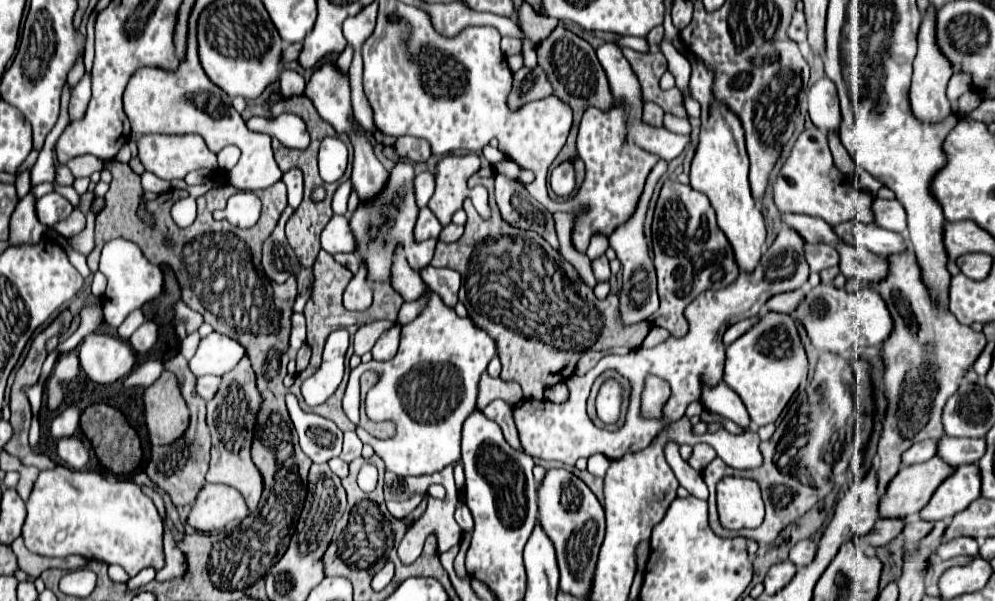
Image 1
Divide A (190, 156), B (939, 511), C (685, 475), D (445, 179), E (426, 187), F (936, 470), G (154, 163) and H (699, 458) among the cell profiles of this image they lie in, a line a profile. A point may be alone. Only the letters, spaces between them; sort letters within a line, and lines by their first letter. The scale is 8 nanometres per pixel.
A G
B
C
D
E
F
H

